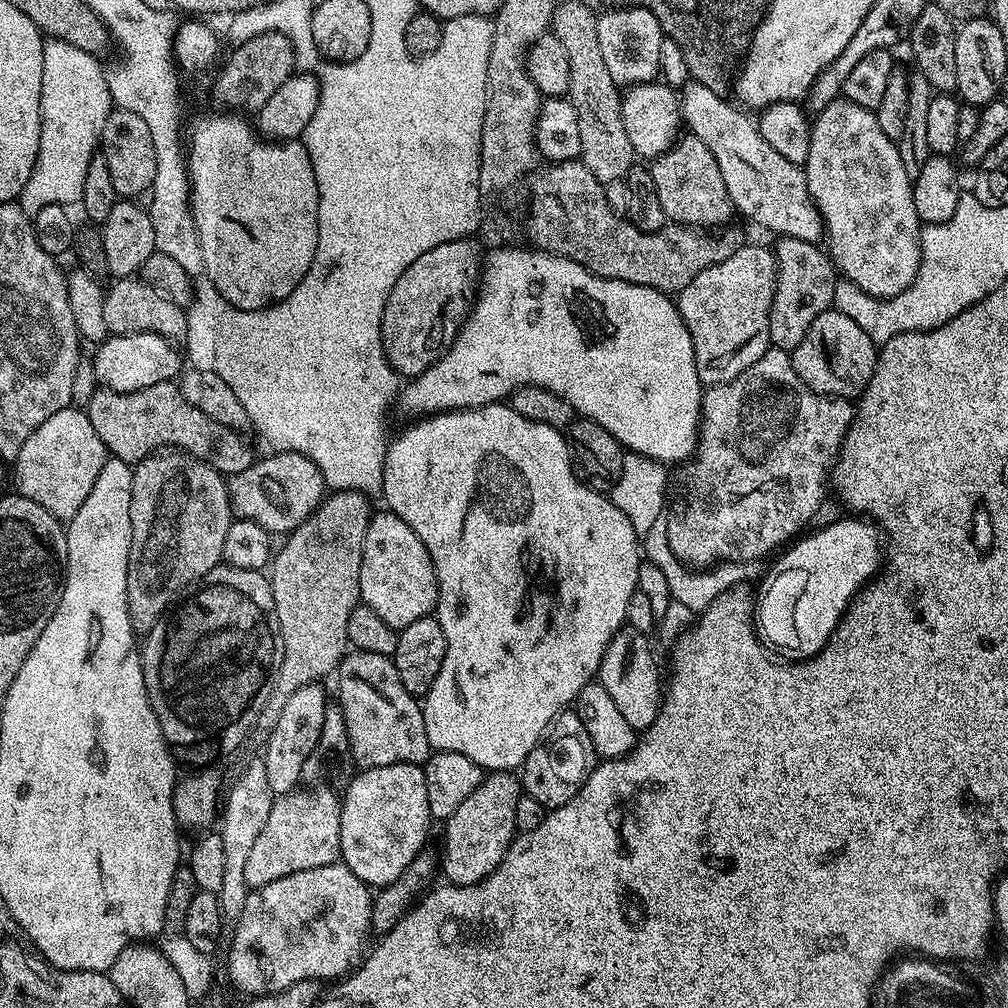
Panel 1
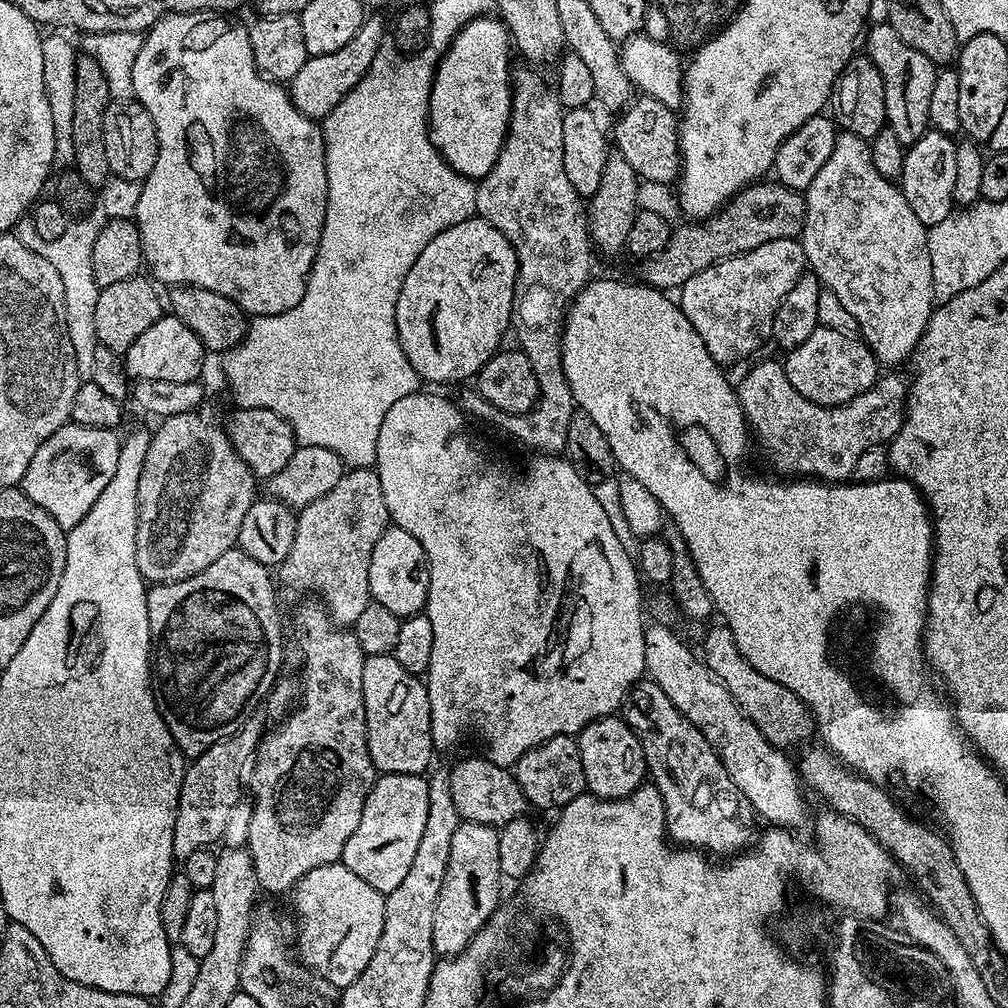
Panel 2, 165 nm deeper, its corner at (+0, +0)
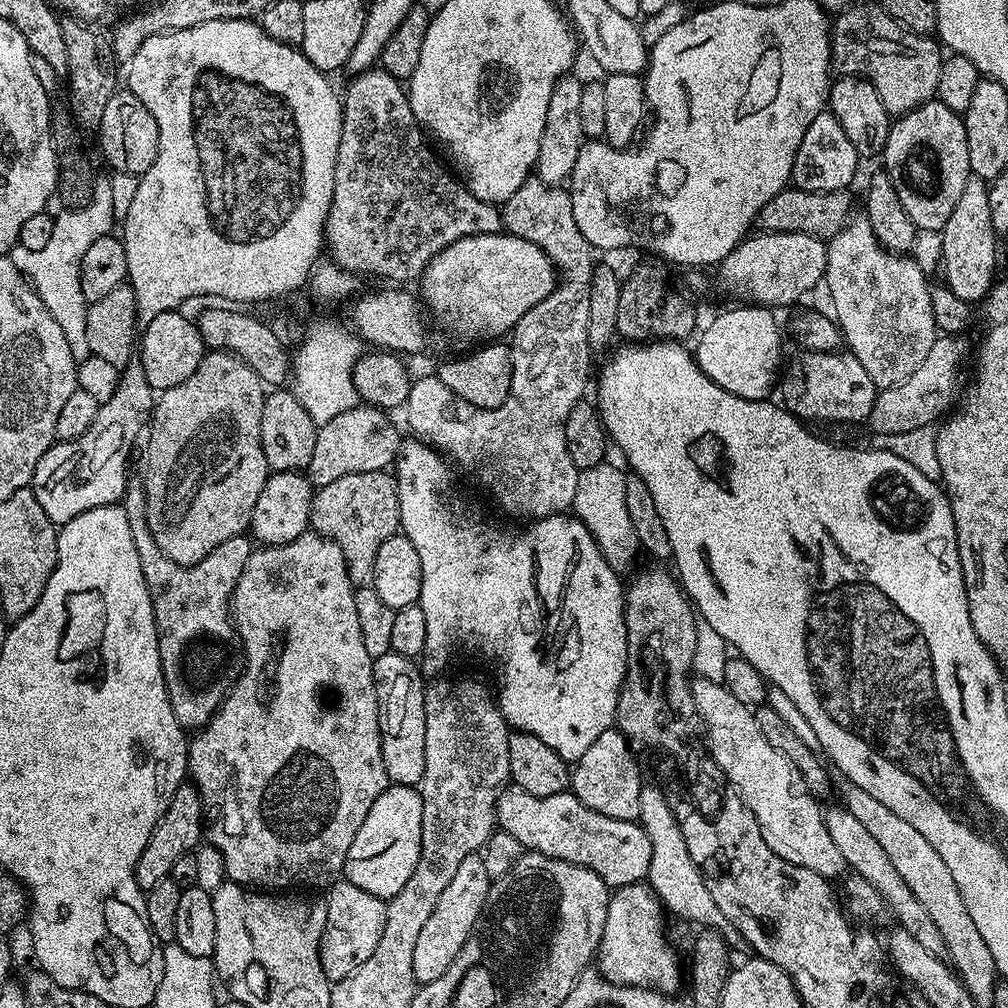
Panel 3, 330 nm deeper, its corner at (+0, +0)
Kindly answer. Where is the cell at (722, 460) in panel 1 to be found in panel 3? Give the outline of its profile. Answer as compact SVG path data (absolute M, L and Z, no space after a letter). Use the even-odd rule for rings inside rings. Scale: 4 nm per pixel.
M958 334L939 335L934 346L926 354L922 366L918 366L918 370L910 374L906 382L898 382L898 386L877 391L872 412L867 418L867 423L872 424L870 428L873 433L901 434L919 428L927 429L935 425L953 407L956 378L960 374L960 366L966 352L966 344L962 339L964 338Z

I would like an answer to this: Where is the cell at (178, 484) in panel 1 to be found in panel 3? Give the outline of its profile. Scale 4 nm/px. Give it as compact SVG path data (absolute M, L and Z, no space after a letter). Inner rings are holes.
M208 350L205 351L202 362L198 362L198 370L194 370L194 374L190 374L190 378L186 378L186 382L178 382L178 386L163 389L155 397L150 427L146 432L148 465L144 468L142 479L146 490L146 518L150 534L154 538L154 542L158 542L158 550L162 550L162 554L166 558L179 564L197 564L202 562L202 558L206 558L206 554L210 554L210 550L222 546L222 542L226 542L226 538L243 536L249 531L254 514L254 502L258 502L258 494L262 494L262 486L266 486L270 475L266 454L262 454L262 438L260 437L265 395L264 381L258 378L258 374L254 374L254 370L250 366L246 366L246 362L242 358L238 358L233 352Z

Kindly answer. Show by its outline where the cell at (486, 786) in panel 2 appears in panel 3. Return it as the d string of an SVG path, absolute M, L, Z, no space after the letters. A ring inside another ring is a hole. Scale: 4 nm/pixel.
M515 786L505 787L496 799L496 823L499 831L518 838L518 842L522 842L524 849L529 852L594 870L594 874L598 874L609 889L624 888L627 884L639 884L648 879L651 846L643 826L635 820L606 818L606 814L590 810L590 806L583 804L570 790L549 796L535 796Z

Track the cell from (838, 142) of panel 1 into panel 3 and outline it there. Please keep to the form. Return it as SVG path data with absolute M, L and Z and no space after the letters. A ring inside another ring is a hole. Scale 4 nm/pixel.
M867 215L858 216L827 241L824 280L834 298L835 321L847 351L862 362L877 389L889 388L906 382L922 366L938 337L932 291L919 262L887 252L874 238Z

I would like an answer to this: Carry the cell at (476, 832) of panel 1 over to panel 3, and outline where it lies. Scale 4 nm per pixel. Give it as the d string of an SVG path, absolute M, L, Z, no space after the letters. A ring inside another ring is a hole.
M479 854L467 856L458 865L458 871L450 877L446 890L442 890L442 895L438 897L434 914L430 914L426 926L422 926L422 931L418 934L418 942L414 946L414 978L417 985L429 984L434 982L434 978L442 978L450 962L458 958L462 946L466 946L466 942L476 931L476 924L486 906L492 882L490 874L486 874L486 865L482 863Z

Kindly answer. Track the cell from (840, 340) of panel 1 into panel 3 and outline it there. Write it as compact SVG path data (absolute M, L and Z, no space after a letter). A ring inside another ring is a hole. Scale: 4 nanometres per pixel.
M847 350L832 352L809 352L801 351L801 356L792 365L783 369L778 380L778 392L784 395L783 407L800 417L801 421L813 422L821 420L824 424L832 424L837 420L840 424L864 424L876 401L877 387L870 382L870 374L862 367L862 362L854 358Z

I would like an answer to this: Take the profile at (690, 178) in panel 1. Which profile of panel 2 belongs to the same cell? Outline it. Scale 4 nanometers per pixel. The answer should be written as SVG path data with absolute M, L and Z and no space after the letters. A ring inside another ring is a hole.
M640 94L615 117L615 120L616 129L610 132L615 151L624 156L626 162L630 162L630 166L636 171L641 181L649 180L652 184L668 184L679 177L680 134L678 116L673 109L662 106L658 98Z

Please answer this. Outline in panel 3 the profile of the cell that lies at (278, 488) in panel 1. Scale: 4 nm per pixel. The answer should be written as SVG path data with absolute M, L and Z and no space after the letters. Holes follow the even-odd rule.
M360 404L321 425L316 433L313 457L306 469L313 487L330 485L344 474L379 472L391 467L400 450L402 435L387 416L383 409Z

